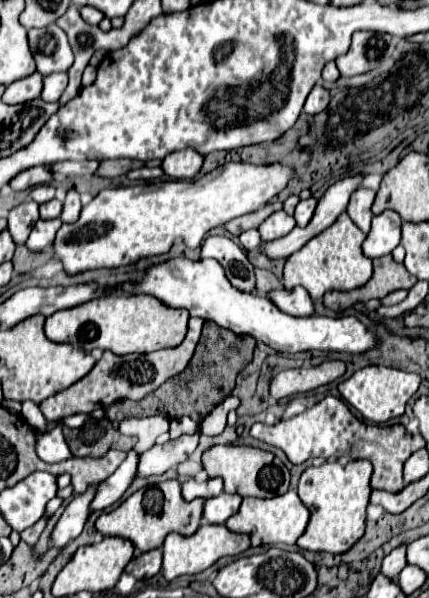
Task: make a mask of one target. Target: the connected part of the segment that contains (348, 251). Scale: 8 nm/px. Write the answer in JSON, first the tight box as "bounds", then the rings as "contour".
{"bounds":[284,215,372,301],"contour":[[[340,215],[334,225],[324,229],[320,235],[312,237],[300,251],[292,253],[284,265],[284,287],[294,289],[298,285],[306,287],[314,301],[322,301],[328,291],[352,291],[362,287],[372,277],[372,259],[362,253],[362,243],[366,235],[348,219]]]}

